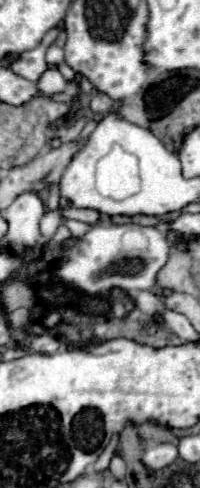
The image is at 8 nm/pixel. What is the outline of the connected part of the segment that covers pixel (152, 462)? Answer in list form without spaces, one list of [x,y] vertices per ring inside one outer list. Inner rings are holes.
[[[148,443],[140,461],[144,467],[152,471],[160,471],[168,467],[178,457],[178,447],[170,443]]]

